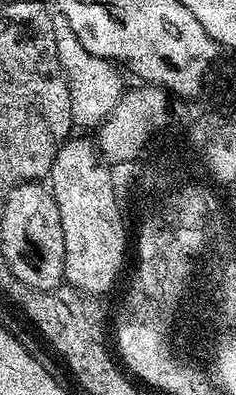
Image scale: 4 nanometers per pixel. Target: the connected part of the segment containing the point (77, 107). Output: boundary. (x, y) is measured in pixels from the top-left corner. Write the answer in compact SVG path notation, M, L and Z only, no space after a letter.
M62 28L57 31L57 36L60 64L66 77L68 92L72 96L74 125L78 128L81 126L97 127L110 117L111 112L123 96L124 85L122 86L122 78L118 75L119 67L109 58L92 56L92 52L88 52L88 48L84 48L84 44L80 44L76 32Z

